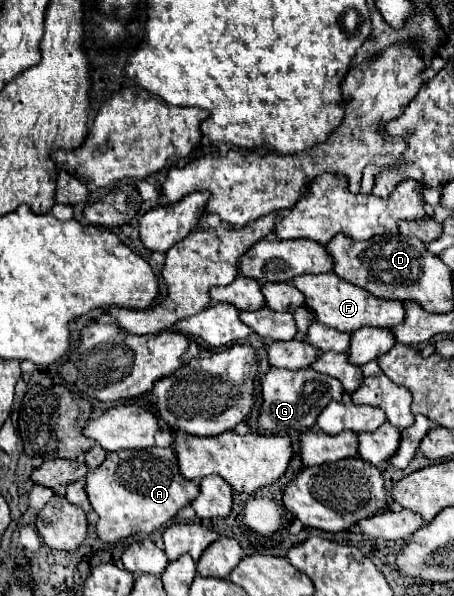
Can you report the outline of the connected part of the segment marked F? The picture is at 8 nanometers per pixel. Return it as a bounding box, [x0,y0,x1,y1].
[292,272,406,332]

